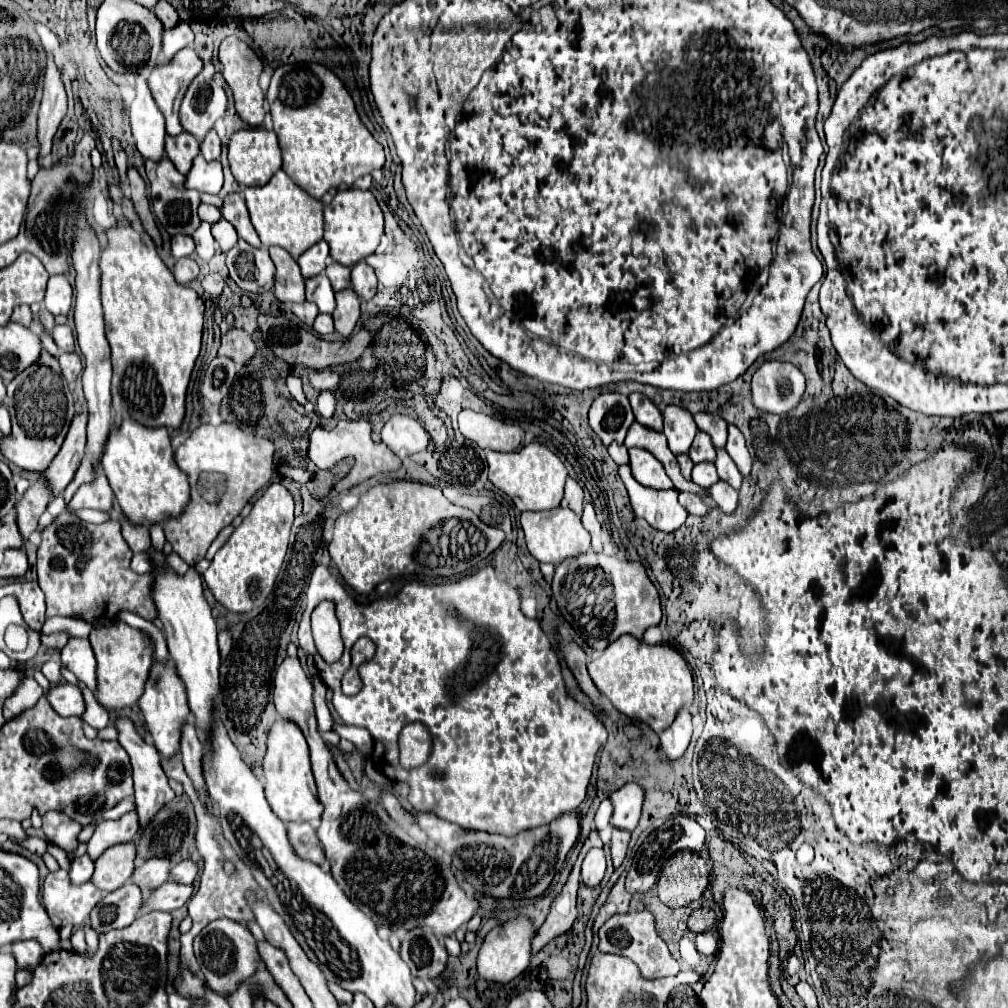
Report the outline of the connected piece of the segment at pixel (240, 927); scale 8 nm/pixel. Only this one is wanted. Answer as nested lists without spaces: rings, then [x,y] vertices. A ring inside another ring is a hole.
[[[220,918],[210,922],[194,938],[194,952],[200,962],[200,970],[206,978],[206,986],[212,992],[224,994],[224,996],[232,994],[240,986],[240,982],[244,982],[244,978],[254,976],[258,970],[258,964],[262,962],[252,932],[244,924],[234,922],[230,918]]]

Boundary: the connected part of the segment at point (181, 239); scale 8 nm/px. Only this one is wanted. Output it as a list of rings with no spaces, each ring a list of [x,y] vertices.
[[[186,234],[172,236],[172,256],[176,260],[184,258],[184,256],[192,256],[192,254],[194,254],[194,240],[192,240],[192,236],[186,236]]]

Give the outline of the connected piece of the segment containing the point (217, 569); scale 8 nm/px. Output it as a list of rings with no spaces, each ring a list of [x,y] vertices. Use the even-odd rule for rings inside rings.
[[[272,482],[254,502],[250,514],[232,532],[228,542],[216,552],[208,570],[202,574],[214,598],[230,612],[248,612],[262,604],[272,592],[280,566],[288,550],[290,528],[294,522],[292,494],[278,482]]]

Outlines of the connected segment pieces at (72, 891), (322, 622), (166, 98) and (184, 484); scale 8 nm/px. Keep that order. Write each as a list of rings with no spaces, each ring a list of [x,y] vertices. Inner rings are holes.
[[[64,868],[48,872],[40,890],[42,906],[48,910],[50,922],[56,930],[68,924],[74,928],[84,926],[90,910],[96,906],[96,902],[100,902],[100,898],[102,892],[90,882],[84,882],[84,886],[72,886]]]
[[[320,602],[312,612],[312,632],[316,650],[320,654],[330,654],[330,663],[336,662],[344,651],[340,625],[332,602]]]
[[[186,46],[178,54],[174,54],[172,60],[168,60],[162,66],[156,66],[148,78],[148,86],[152,90],[152,96],[160,112],[166,118],[166,132],[170,136],[182,132],[178,120],[178,108],[186,94],[188,84],[200,70],[202,70],[202,60],[198,58],[192,46]]]
[[[126,416],[120,422],[120,426],[112,426],[108,442],[104,446],[104,454],[100,458],[100,466],[102,466],[110,486],[114,490],[116,502],[120,504],[122,512],[126,514],[126,518],[132,524],[142,524],[144,518],[146,518],[148,524],[164,522],[166,518],[178,516],[184,510],[184,506],[188,504],[188,498],[190,498],[188,478],[174,462],[174,450],[170,446],[170,434],[162,426],[160,428],[148,428],[148,426],[142,426],[140,422],[136,422],[134,418]]]

